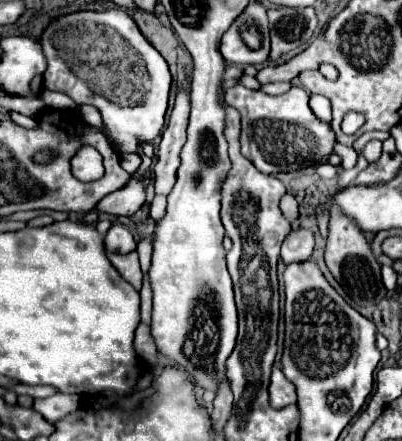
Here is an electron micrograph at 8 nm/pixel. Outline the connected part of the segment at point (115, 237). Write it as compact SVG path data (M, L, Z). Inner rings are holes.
M113 222L113 226L109 228L109 232L105 234L105 248L109 252L121 252L121 254L127 254L127 252L133 252L137 242L133 238L133 234L129 232L129 228L121 222Z

